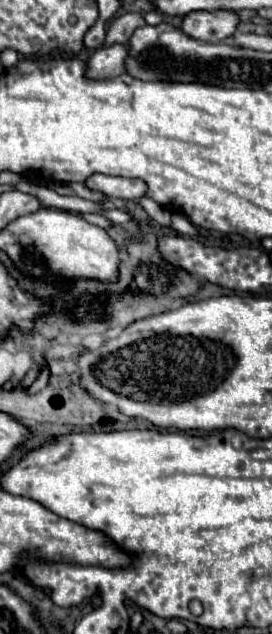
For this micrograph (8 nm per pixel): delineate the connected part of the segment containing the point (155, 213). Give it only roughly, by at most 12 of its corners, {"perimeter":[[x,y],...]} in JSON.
{"perimeter":[[144,196],[140,206],[161,227],[170,228],[171,213]]}

